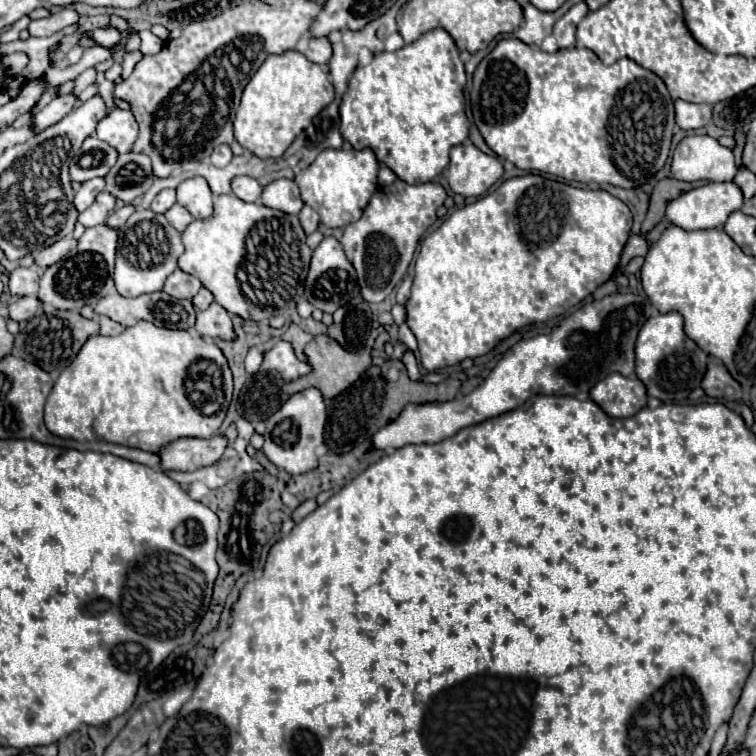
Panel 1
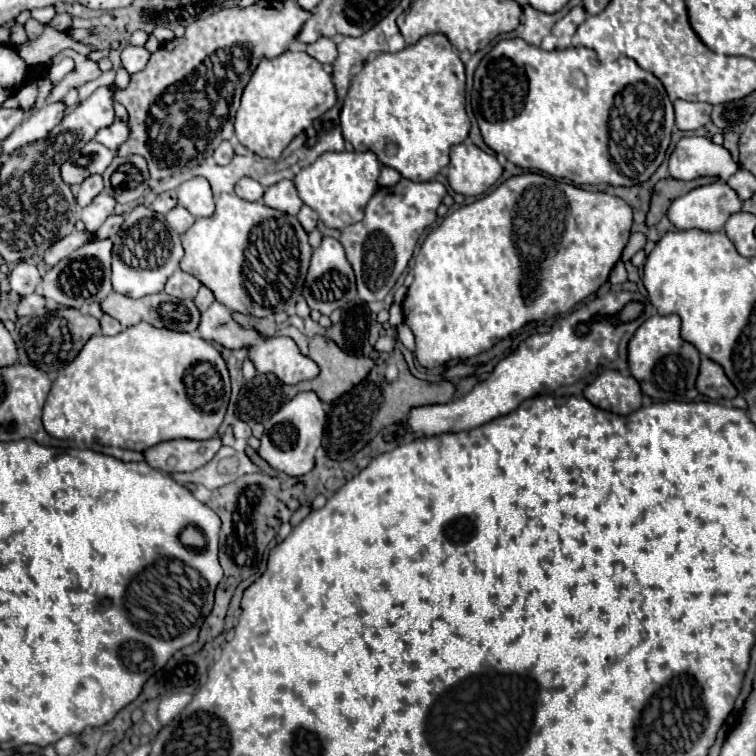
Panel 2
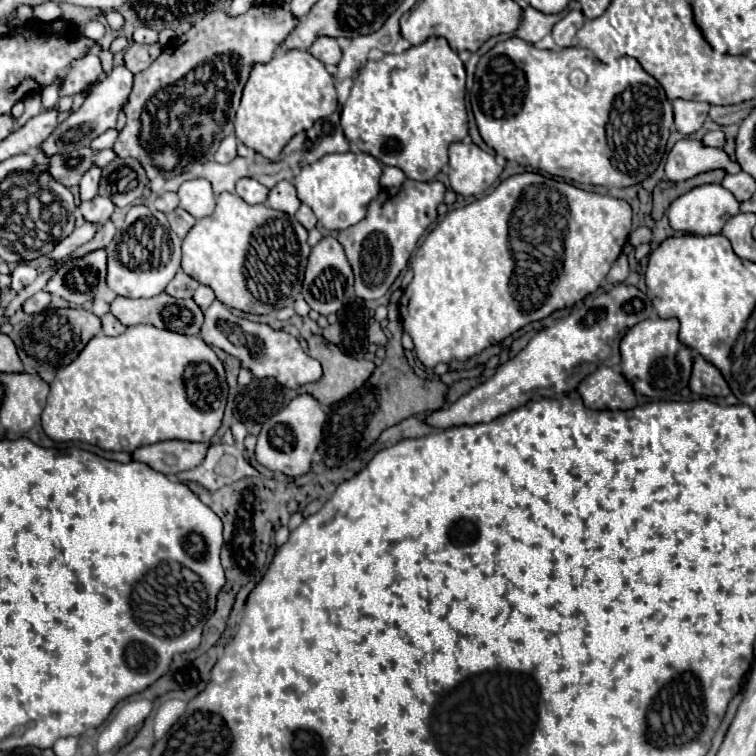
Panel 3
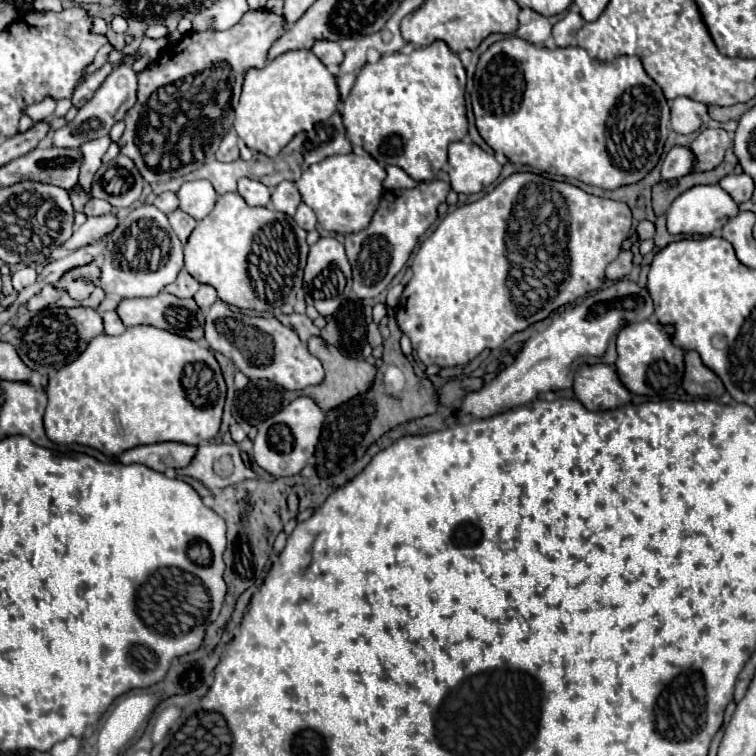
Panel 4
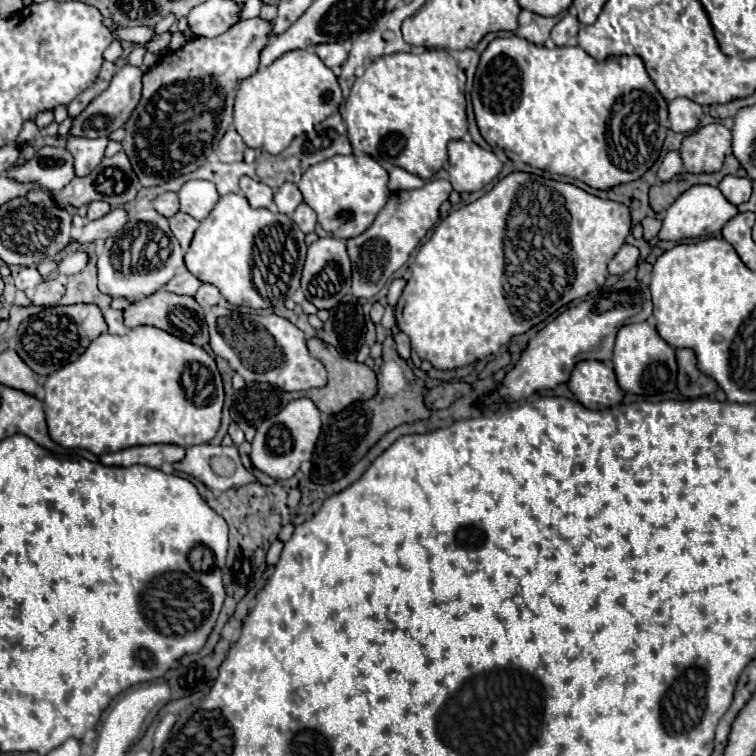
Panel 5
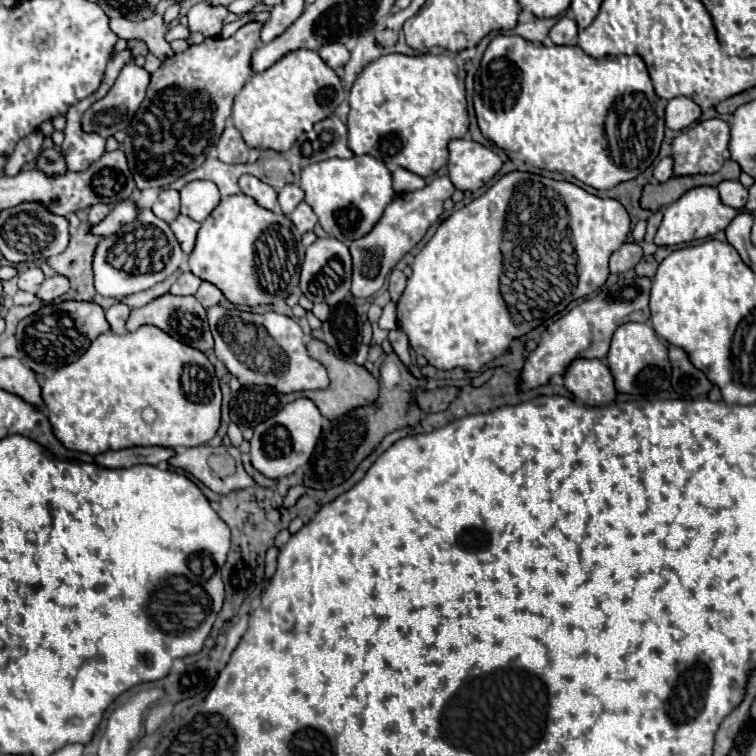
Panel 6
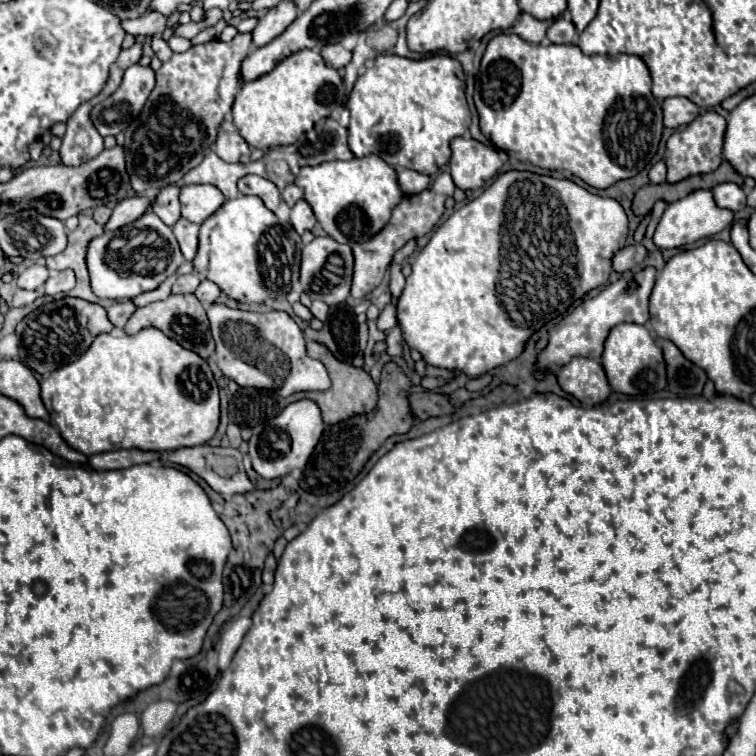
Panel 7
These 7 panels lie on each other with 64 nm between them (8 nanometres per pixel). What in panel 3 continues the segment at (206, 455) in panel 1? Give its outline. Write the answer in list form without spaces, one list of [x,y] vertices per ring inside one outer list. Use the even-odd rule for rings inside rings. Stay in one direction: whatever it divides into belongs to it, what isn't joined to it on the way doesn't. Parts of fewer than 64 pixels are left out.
[[[166,440],[152,446],[142,446],[132,456],[162,474],[176,474],[182,470],[192,470],[204,462],[210,446],[210,442]]]

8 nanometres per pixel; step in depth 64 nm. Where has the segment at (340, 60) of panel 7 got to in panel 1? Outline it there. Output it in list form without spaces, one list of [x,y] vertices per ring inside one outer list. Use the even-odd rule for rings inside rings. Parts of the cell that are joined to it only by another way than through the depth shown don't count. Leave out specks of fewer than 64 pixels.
[[[320,36],[320,38],[310,38],[308,42],[308,48],[304,50],[304,56],[310,60],[310,62],[316,62],[316,64],[326,64],[332,56],[332,44],[328,38]]]

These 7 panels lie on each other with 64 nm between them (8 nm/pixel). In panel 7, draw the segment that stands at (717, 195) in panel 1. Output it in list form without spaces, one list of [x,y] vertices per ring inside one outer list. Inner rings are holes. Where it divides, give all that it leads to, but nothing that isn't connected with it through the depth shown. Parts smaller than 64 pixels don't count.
[[[694,190],[686,198],[668,204],[652,240],[658,248],[680,248],[686,244],[694,244],[700,238],[714,236],[724,228],[728,228],[732,222],[734,222],[734,212],[720,208],[712,196],[712,190]]]

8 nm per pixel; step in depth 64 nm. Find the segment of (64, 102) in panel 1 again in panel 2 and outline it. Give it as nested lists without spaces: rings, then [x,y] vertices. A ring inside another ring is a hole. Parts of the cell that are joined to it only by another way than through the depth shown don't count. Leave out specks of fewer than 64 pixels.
[[[52,102],[42,106],[38,112],[34,112],[28,120],[24,120],[4,142],[2,142],[2,156],[8,156],[12,150],[28,144],[28,142],[36,142],[44,136],[48,136],[48,132],[60,124],[62,116],[66,112],[66,104],[64,102]]]

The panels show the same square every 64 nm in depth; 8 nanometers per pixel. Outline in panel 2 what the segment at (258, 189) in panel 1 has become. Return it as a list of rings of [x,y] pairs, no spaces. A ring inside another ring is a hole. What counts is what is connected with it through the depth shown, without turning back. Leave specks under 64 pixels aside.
[[[240,178],[236,182],[236,194],[248,202],[260,202],[260,198],[264,196],[264,186],[252,178]]]

